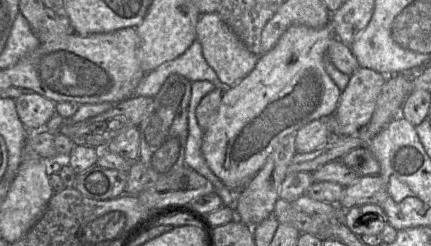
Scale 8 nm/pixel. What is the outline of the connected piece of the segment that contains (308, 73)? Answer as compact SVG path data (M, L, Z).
M330 22L326 26L319 29L310 28L304 25L291 26L282 34L282 36L279 38L278 42L271 51L264 53L258 57L254 69L243 80L241 80L235 86L226 88L224 90L215 119L210 127L203 133L201 151L213 173L224 183L224 185L228 189L233 191L236 195L240 191L242 191L246 187L246 185L252 180L252 178L261 170L268 156L285 136L297 132L300 128L307 125L311 121L320 119L321 117L328 117L330 115L334 115L342 91L330 78L324 67L324 59L327 56L327 49L333 38L336 37L332 31Z

